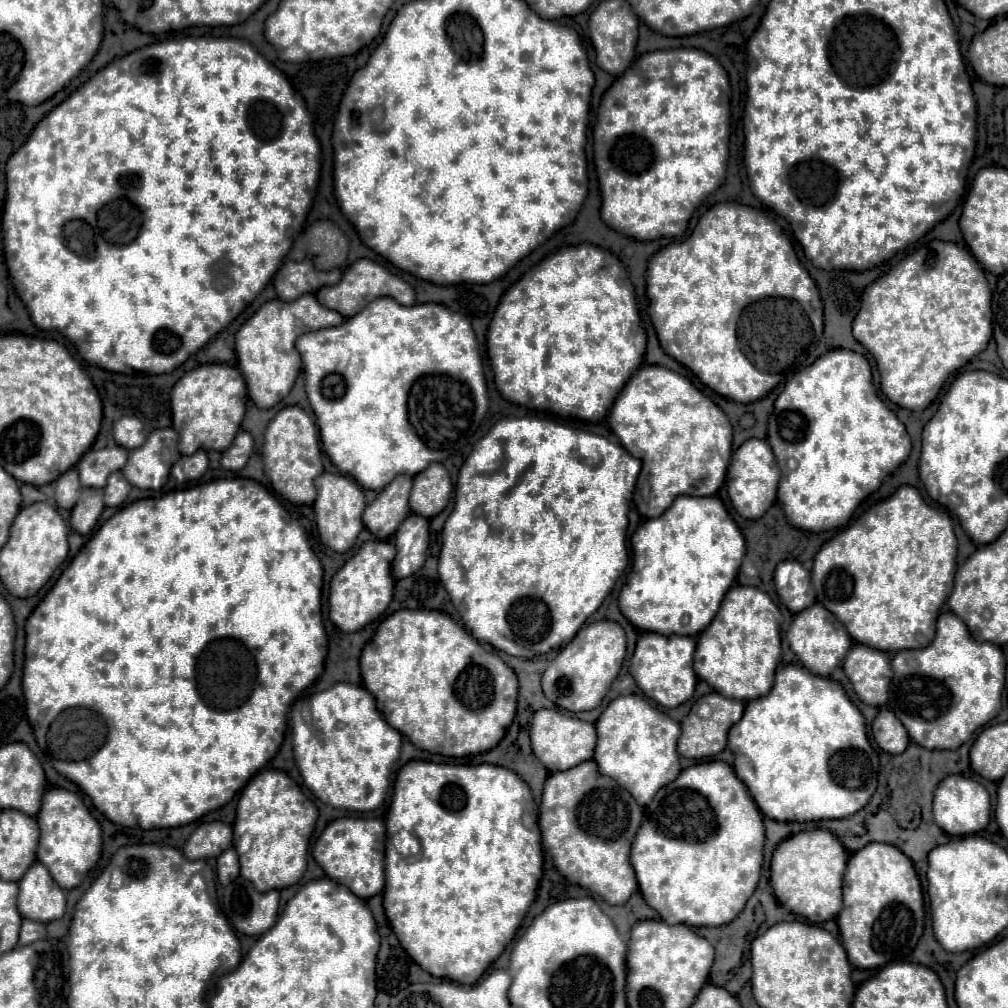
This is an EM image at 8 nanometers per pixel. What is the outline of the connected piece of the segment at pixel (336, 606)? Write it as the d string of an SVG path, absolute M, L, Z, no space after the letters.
M372 540L364 542L360 550L334 574L330 582L330 620L342 630L342 632L356 632L376 620L388 604L392 602L392 588L394 578L390 572L392 564L392 544L384 540Z

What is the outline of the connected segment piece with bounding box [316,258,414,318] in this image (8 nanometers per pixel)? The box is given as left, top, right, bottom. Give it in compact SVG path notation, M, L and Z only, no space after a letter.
M356 260L352 266L348 266L348 270L344 272L342 280L334 286L324 286L316 292L316 298L320 300L320 304L324 304L326 308L330 310L336 310L340 312L342 316L354 316L356 312L360 312L368 302L372 302L374 298L380 298L380 296L390 296L394 298L396 302L404 304L404 306L412 306L414 304L414 288L404 282L402 278L390 274L384 266L372 262L372 260Z

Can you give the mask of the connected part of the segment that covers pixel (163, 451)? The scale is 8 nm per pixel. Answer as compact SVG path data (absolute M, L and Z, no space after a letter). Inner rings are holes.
M172 428L154 430L140 448L130 452L122 470L126 480L142 490L160 490L168 480L172 464L180 456L176 438L178 434Z

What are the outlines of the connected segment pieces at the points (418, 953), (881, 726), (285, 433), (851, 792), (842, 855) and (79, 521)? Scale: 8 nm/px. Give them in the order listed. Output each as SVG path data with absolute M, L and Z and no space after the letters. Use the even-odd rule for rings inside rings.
M412 760L404 764L394 782L394 796L386 816L386 888L384 888L384 910L390 920L394 934L398 936L402 948L418 962L428 974L436 978L450 978L460 984L474 984L488 966L504 952L512 942L528 906L534 902L543 875L543 853L540 844L538 812L532 798L530 786L512 770L494 764L445 764L425 760ZM418 840L418 846L412 844Z
M886 708L880 710L878 716L874 718L872 736L874 742L888 754L902 754L910 742L902 722Z
M300 406L282 408L264 434L264 472L272 488L292 504L312 504L316 498L314 478L322 470L320 438L314 420Z
M786 664L776 670L772 692L746 704L744 716L730 728L728 748L734 754L734 772L750 790L758 808L772 820L780 822L808 822L822 818L846 818L866 806L876 790L878 754L866 736L864 716L852 704L844 688L822 676L812 676L800 664Z
M830 830L798 832L780 842L772 854L771 887L782 906L808 918L810 922L826 922L838 916L842 908L842 876L848 854L842 842Z
M84 488L82 496L76 504L76 508L72 510L72 518L70 524L78 534L88 534L94 524L98 522L98 516L104 510L104 502L102 502L102 490L98 488Z

